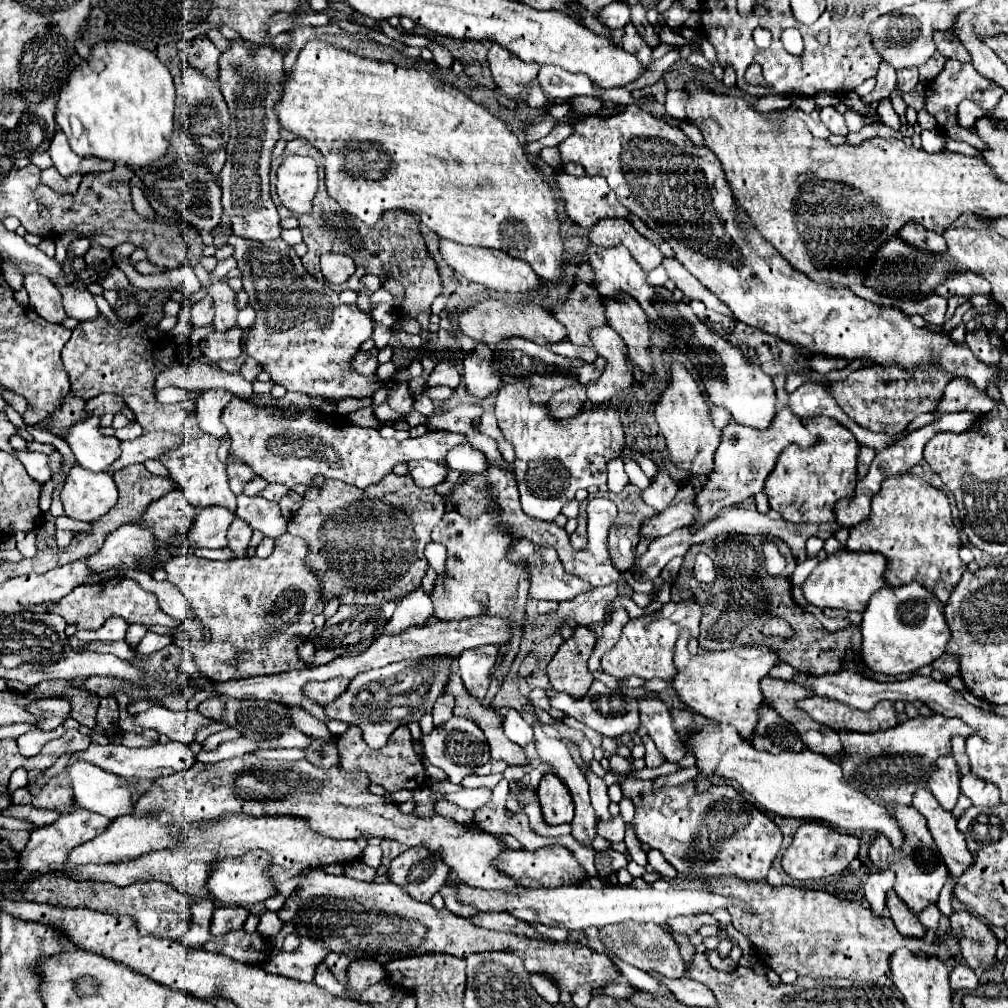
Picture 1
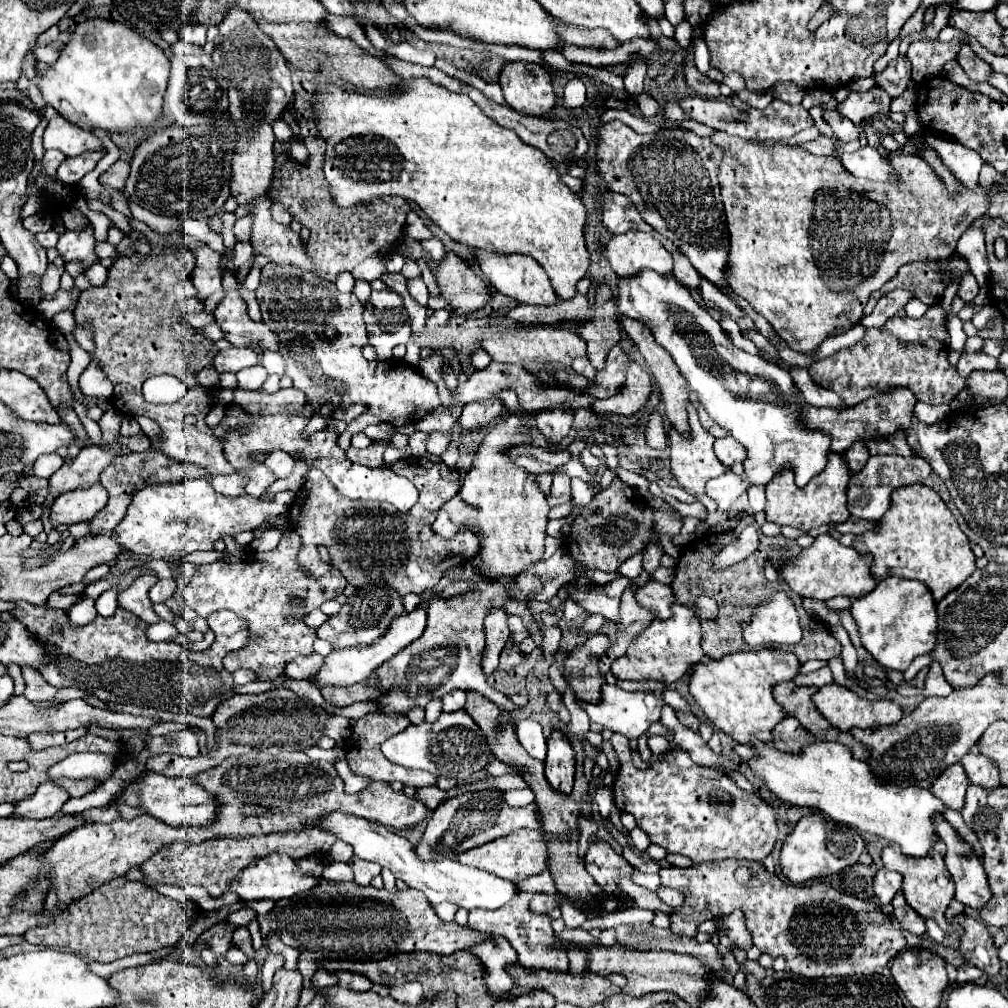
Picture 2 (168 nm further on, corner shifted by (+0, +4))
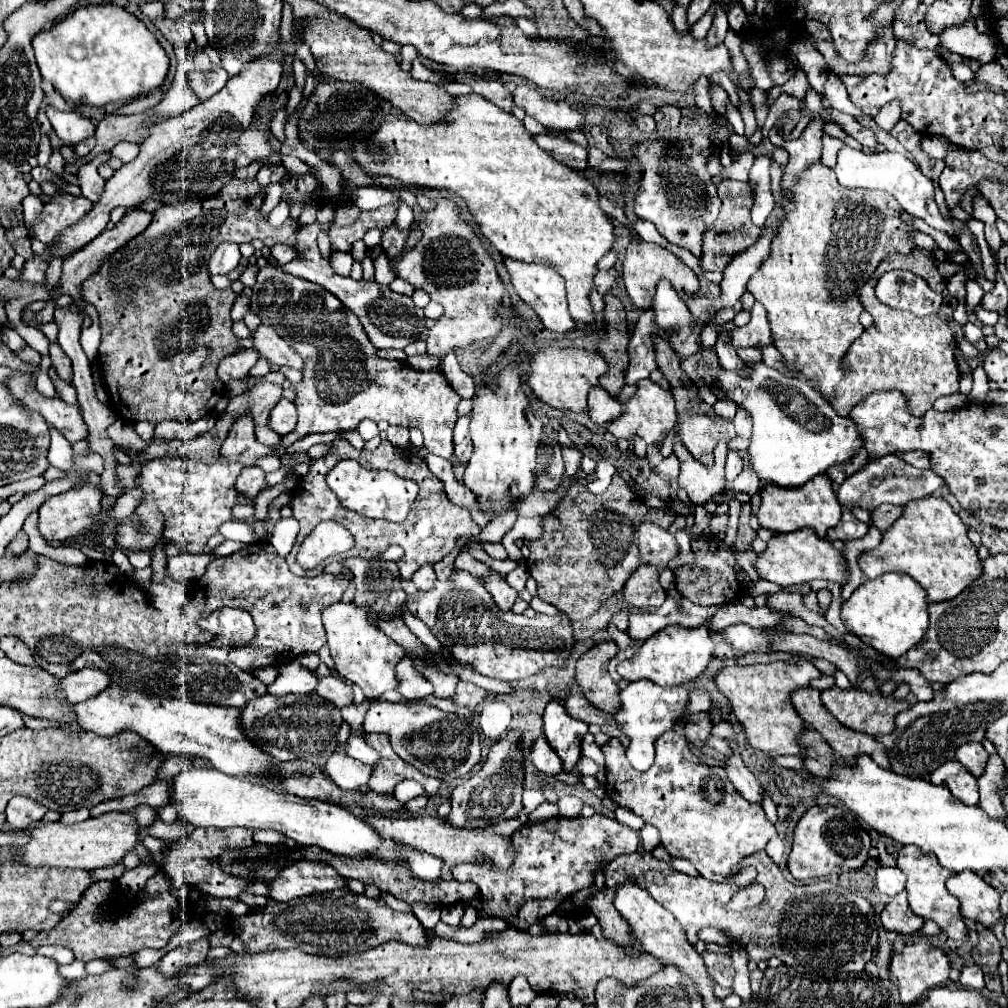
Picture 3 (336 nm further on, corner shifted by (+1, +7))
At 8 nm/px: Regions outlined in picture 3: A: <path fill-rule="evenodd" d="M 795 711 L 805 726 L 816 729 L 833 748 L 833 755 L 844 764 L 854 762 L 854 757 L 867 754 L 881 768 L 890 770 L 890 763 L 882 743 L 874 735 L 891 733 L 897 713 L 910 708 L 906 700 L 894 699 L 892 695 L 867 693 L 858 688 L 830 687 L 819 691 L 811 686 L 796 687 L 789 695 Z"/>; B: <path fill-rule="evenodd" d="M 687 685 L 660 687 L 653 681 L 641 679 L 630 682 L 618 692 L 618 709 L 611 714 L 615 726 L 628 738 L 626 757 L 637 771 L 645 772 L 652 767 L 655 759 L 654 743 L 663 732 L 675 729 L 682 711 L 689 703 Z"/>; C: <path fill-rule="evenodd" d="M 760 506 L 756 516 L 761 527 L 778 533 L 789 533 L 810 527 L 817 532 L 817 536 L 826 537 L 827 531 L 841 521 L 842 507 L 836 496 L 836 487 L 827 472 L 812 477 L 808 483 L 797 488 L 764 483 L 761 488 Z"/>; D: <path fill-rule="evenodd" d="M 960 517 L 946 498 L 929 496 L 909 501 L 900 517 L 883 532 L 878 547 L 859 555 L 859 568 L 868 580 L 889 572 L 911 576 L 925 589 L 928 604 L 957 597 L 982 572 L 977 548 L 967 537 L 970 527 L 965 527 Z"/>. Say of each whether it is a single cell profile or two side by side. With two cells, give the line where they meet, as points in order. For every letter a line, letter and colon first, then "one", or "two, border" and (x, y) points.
A: two, border (820, 691), (819, 698), (822, 704), (842, 724), (854, 731), (864, 732), (873, 736)
B: one
C: one
D: one

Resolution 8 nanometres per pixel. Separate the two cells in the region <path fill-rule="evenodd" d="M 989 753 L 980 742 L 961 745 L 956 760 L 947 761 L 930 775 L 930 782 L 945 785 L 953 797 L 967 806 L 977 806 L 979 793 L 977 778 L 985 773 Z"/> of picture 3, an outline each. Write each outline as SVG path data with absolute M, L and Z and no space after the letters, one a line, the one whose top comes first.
M980 742L963 744L956 751L956 761L959 761L976 778L985 773L989 756Z
M947 761L930 775L930 782L945 785L953 797L967 806L977 806L979 793L977 778L973 777L959 761Z

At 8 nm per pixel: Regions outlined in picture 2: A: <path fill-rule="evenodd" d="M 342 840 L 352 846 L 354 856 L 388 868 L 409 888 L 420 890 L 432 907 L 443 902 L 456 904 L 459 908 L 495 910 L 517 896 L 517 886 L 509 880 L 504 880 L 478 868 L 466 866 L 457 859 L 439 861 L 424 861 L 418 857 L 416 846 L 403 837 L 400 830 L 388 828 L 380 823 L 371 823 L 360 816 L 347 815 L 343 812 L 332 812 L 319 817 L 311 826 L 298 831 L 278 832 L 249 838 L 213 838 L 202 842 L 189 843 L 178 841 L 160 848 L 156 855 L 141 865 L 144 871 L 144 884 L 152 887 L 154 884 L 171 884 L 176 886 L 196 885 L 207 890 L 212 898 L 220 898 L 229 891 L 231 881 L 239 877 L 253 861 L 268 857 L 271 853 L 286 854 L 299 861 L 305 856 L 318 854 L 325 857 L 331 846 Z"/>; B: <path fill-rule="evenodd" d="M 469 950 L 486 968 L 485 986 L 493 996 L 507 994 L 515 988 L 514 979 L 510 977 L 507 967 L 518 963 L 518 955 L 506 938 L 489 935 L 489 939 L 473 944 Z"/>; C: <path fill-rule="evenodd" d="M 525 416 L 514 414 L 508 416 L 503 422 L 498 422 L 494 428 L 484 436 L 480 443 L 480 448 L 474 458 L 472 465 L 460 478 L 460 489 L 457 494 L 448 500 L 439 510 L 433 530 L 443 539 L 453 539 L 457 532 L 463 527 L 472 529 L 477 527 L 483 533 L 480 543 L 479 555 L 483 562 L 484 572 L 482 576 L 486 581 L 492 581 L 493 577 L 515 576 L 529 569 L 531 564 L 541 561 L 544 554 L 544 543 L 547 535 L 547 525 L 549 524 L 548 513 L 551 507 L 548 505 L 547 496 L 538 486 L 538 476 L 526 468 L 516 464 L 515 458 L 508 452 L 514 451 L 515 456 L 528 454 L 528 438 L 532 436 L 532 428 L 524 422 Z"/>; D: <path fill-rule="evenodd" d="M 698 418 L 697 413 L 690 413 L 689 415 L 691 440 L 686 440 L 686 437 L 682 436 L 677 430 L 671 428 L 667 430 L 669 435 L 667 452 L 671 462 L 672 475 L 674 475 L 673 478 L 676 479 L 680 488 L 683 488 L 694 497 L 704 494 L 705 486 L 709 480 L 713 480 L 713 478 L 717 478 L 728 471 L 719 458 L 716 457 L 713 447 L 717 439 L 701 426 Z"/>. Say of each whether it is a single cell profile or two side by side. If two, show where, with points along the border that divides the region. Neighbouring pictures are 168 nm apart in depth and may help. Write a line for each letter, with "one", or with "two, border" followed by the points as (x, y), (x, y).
A: two, border (309, 826), (327, 831), (337, 839)
B: one
C: one
D: one

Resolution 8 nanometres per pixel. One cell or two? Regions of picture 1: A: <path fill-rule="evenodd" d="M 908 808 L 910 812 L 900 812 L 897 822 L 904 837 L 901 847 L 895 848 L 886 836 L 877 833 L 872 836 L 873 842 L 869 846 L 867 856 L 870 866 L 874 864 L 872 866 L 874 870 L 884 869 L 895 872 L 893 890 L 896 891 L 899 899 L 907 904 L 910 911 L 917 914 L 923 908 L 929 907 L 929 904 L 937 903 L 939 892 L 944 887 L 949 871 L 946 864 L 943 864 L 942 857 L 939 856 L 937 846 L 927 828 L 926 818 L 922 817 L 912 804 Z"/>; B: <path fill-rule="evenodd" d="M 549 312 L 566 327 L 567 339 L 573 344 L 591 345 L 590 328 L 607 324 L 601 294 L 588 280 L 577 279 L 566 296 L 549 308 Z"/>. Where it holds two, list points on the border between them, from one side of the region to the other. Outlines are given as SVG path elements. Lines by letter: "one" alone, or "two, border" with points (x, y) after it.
A: one
B: one

